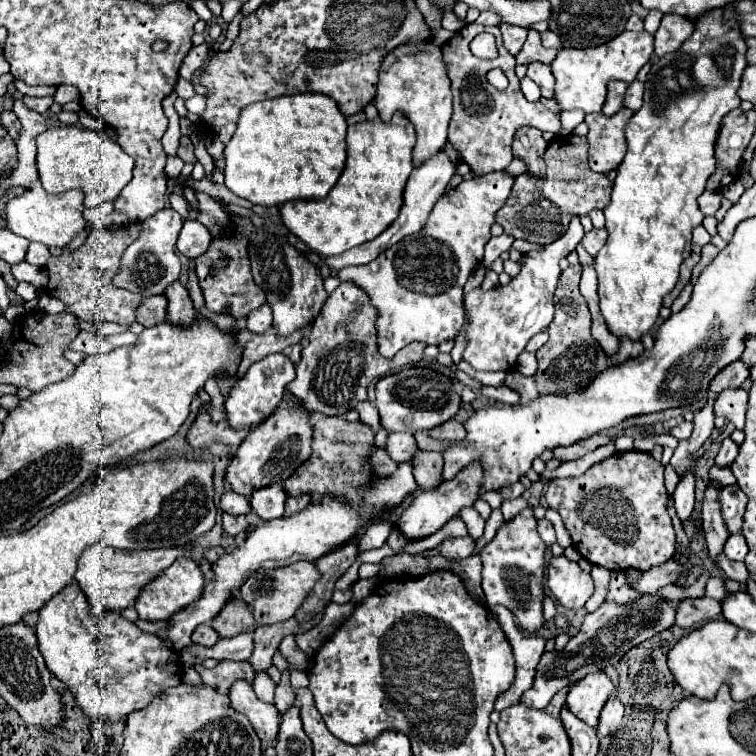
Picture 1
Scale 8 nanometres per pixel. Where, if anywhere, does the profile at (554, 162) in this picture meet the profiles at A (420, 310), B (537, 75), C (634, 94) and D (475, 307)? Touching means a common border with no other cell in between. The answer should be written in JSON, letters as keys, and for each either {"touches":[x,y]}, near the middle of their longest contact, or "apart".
{"A":{"touches":[505,199]},"B":"apart","C":"apart","D":{"touches":[565,231]}}

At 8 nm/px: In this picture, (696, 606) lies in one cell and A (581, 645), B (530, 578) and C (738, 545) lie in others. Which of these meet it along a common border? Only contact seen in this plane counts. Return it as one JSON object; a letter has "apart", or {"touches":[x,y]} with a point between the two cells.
{"A":{"touches":[674,614]},"B":"apart","C":"apart"}

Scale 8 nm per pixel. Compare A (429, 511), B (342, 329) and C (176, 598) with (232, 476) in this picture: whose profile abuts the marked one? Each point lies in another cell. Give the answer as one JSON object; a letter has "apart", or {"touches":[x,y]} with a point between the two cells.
{"A":"apart","B":{"touches":[303,405]},"C":"apart"}

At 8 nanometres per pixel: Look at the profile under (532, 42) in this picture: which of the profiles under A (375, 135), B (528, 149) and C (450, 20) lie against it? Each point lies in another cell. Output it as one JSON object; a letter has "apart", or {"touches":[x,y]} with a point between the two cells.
{"A":"apart","B":"apart","C":"apart"}

